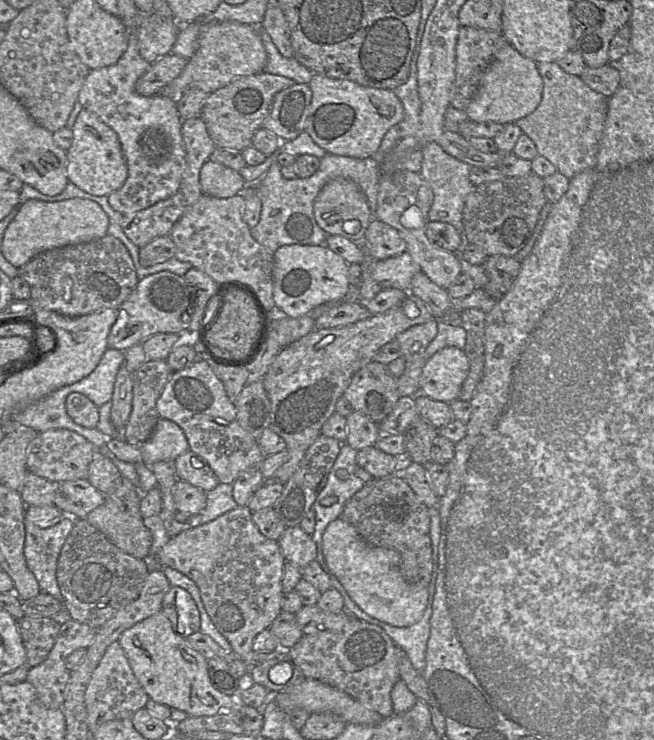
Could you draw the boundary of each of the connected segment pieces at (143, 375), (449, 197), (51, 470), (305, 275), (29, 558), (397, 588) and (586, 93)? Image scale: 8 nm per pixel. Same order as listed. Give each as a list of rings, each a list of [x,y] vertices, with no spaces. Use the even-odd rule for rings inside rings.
[[[166,360],[143,363],[132,373],[132,411],[123,430],[123,439],[140,447],[152,435],[159,420],[157,401],[173,371]]]
[[[430,142],[422,147],[422,166],[419,173],[433,191],[433,203],[428,213],[428,221],[449,223],[457,230],[461,242],[454,253],[460,262],[462,273],[469,275],[474,280],[476,288],[484,289],[488,276],[483,266],[473,265],[463,257],[463,253],[469,245],[464,231],[463,210],[465,200],[474,187],[469,180],[471,168],[468,164],[448,155],[437,142]]]
[[[50,429],[40,432],[28,446],[29,472],[52,482],[87,479],[89,465],[99,449],[80,434],[68,429]]]
[[[285,245],[273,253],[276,315],[298,318],[322,304],[347,300],[350,295],[348,263],[326,245]]]
[[[65,516],[50,528],[40,528],[25,520],[24,556],[41,592],[62,601],[56,572],[62,547],[75,525],[76,519]]]
[[[341,518],[328,524],[322,540],[329,569],[365,613],[394,627],[409,627],[421,620],[428,603],[428,587],[415,586],[405,580],[398,551],[369,545]]]
[[[542,62],[537,64],[537,68],[543,79],[541,102],[534,112],[517,120],[515,124],[533,141],[538,155],[549,160],[557,172],[570,180],[578,173],[596,167],[608,110],[608,98],[590,89],[579,76],[564,72],[557,62]]]

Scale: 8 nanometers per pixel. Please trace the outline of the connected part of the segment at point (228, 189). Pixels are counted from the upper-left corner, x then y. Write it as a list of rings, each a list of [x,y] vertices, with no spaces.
[[[209,160],[200,169],[199,184],[202,194],[220,199],[240,194],[248,185],[239,172]]]

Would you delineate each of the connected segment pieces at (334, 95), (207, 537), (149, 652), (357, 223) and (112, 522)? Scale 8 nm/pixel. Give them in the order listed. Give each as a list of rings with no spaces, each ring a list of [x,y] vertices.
[[[313,73],[305,132],[327,154],[365,159],[378,151],[386,132],[403,120],[404,108],[392,90],[365,87],[350,80]]]
[[[238,506],[208,523],[184,529],[169,538],[158,552],[161,567],[175,569],[196,583],[211,621],[230,643],[233,652],[243,661],[244,657],[253,651],[255,637],[263,630],[269,629],[282,612],[282,578],[286,562],[279,542],[265,537],[259,531],[252,520],[252,514],[248,506]]]
[[[161,611],[124,631],[117,642],[122,647],[134,676],[150,700],[171,710],[183,711],[191,717],[214,716],[238,708],[238,697],[225,695],[213,687],[207,669],[208,660],[192,649],[185,638],[174,632],[171,622]]]
[[[337,178],[328,182],[314,201],[314,217],[328,235],[339,235],[355,243],[363,243],[366,230],[374,219],[367,198],[360,186],[347,179]]]
[[[121,477],[120,484],[110,495],[104,495],[105,502],[91,511],[86,519],[101,531],[117,548],[138,559],[146,559],[153,543],[151,531],[145,526],[140,512],[142,493],[127,478]]]

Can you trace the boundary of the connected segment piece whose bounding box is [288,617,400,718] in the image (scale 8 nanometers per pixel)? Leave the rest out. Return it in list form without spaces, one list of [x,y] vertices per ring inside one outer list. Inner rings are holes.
[[[351,617],[351,620],[341,631],[304,634],[288,651],[292,665],[299,668],[304,678],[318,680],[343,691],[383,718],[389,718],[395,714],[391,700],[391,690],[400,680],[396,649],[397,645],[382,628],[356,617]]]

